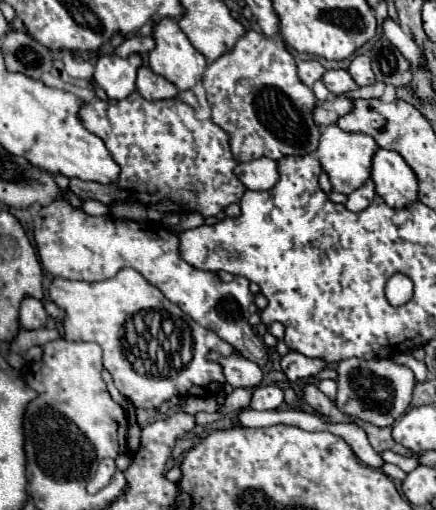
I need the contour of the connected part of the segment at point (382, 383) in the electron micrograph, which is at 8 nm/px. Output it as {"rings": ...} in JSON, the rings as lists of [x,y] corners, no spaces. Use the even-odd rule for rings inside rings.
{"rings":[[[346,359],[338,367],[338,397],[336,407],[354,419],[366,421],[374,427],[390,427],[408,407],[412,399],[412,389],[416,385],[414,373],[406,365],[398,365],[392,359],[364,361],[364,359]]]}

